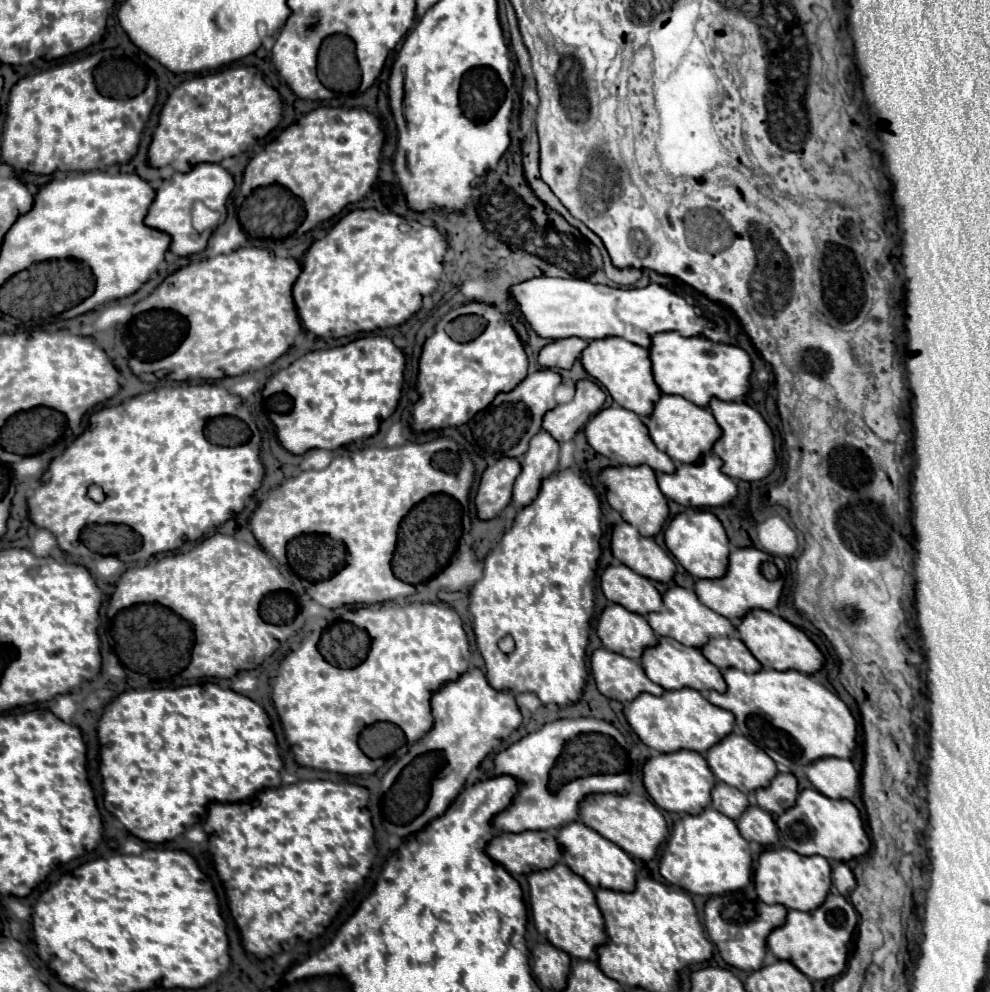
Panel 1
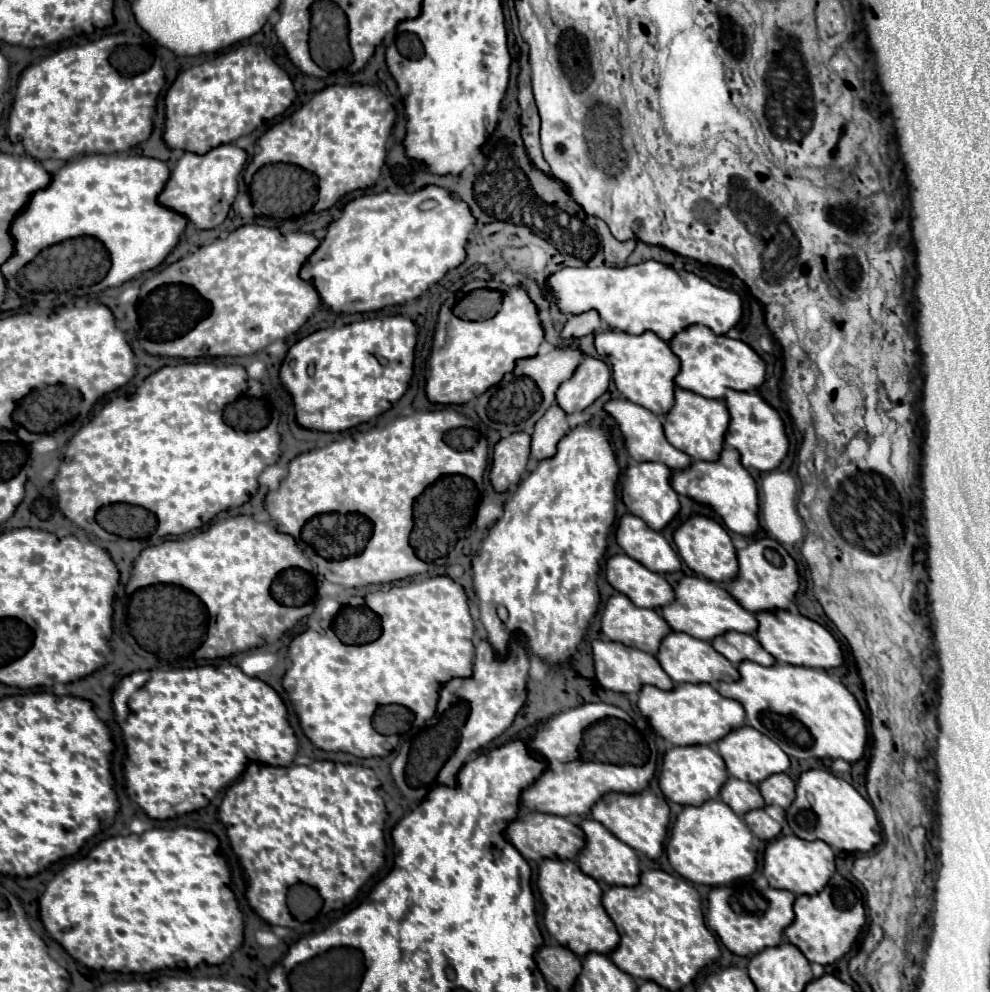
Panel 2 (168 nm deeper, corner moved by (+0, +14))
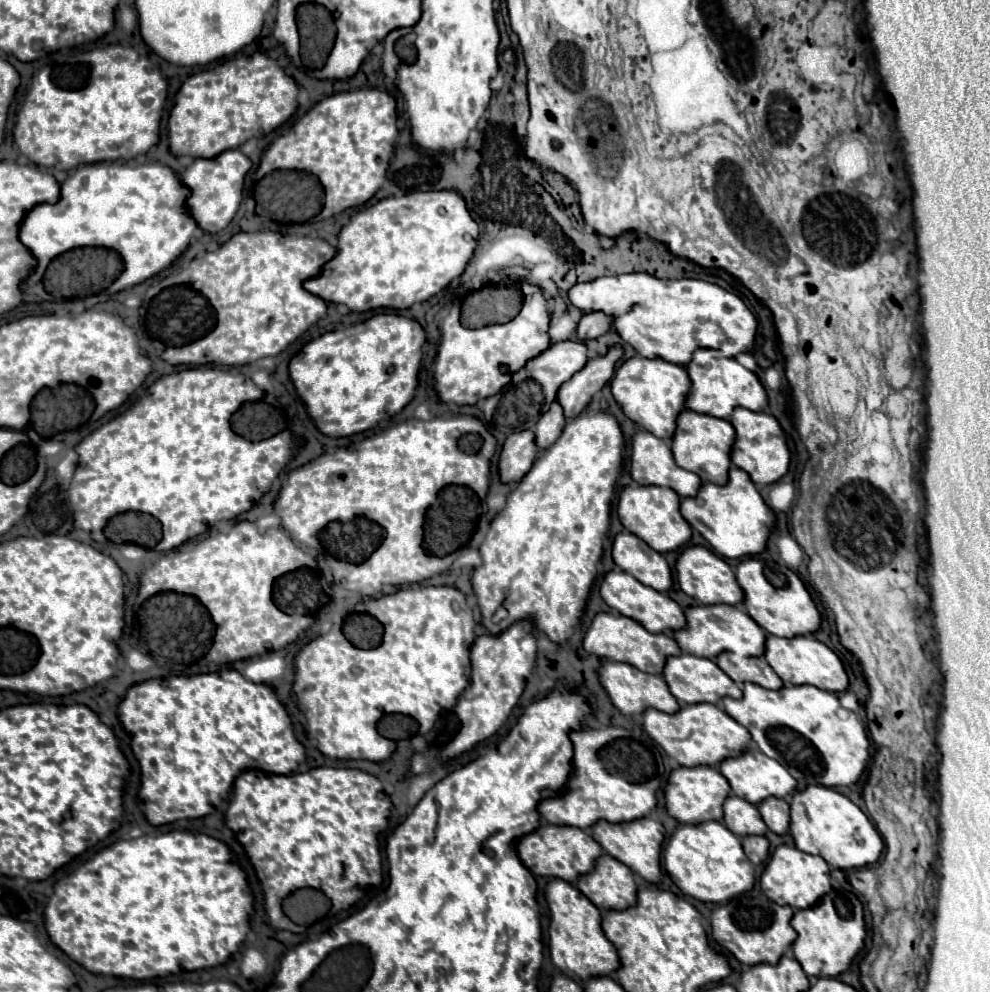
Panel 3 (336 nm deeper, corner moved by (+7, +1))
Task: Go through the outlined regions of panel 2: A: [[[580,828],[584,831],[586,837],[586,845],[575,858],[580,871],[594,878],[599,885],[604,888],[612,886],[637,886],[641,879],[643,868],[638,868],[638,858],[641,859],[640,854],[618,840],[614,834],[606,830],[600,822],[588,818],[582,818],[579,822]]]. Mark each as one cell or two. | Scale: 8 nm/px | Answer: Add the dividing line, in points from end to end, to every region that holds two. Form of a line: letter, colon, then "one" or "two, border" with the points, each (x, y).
A: one

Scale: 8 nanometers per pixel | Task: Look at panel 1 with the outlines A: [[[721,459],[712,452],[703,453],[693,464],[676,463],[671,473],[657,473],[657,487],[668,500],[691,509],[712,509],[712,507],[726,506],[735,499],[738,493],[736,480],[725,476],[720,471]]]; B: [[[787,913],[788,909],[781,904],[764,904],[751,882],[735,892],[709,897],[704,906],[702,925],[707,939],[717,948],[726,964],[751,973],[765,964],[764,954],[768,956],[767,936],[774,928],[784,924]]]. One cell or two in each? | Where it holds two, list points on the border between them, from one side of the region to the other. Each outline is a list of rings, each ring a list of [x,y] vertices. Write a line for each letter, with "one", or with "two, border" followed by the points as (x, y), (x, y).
A: one
B: one

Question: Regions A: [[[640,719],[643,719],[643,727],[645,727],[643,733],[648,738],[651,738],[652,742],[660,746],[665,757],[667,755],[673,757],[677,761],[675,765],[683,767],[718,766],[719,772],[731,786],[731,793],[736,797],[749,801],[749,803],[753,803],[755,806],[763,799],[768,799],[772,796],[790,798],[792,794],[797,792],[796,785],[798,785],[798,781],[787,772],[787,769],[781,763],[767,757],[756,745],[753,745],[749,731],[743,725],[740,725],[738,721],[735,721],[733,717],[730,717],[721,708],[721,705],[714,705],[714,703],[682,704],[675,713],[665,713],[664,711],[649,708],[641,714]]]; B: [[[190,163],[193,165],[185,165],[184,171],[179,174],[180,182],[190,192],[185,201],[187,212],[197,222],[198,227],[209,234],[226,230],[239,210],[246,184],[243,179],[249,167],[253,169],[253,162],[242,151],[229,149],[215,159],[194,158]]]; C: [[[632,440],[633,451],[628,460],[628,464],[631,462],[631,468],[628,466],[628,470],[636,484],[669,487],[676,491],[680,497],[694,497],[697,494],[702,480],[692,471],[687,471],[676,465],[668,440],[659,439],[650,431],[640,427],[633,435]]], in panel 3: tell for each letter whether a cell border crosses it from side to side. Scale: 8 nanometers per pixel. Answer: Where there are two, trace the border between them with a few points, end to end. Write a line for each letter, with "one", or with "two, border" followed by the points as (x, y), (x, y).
A: two, border (752, 745), (750, 744), (735, 756), (727, 756), (717, 765)
B: one
C: one

